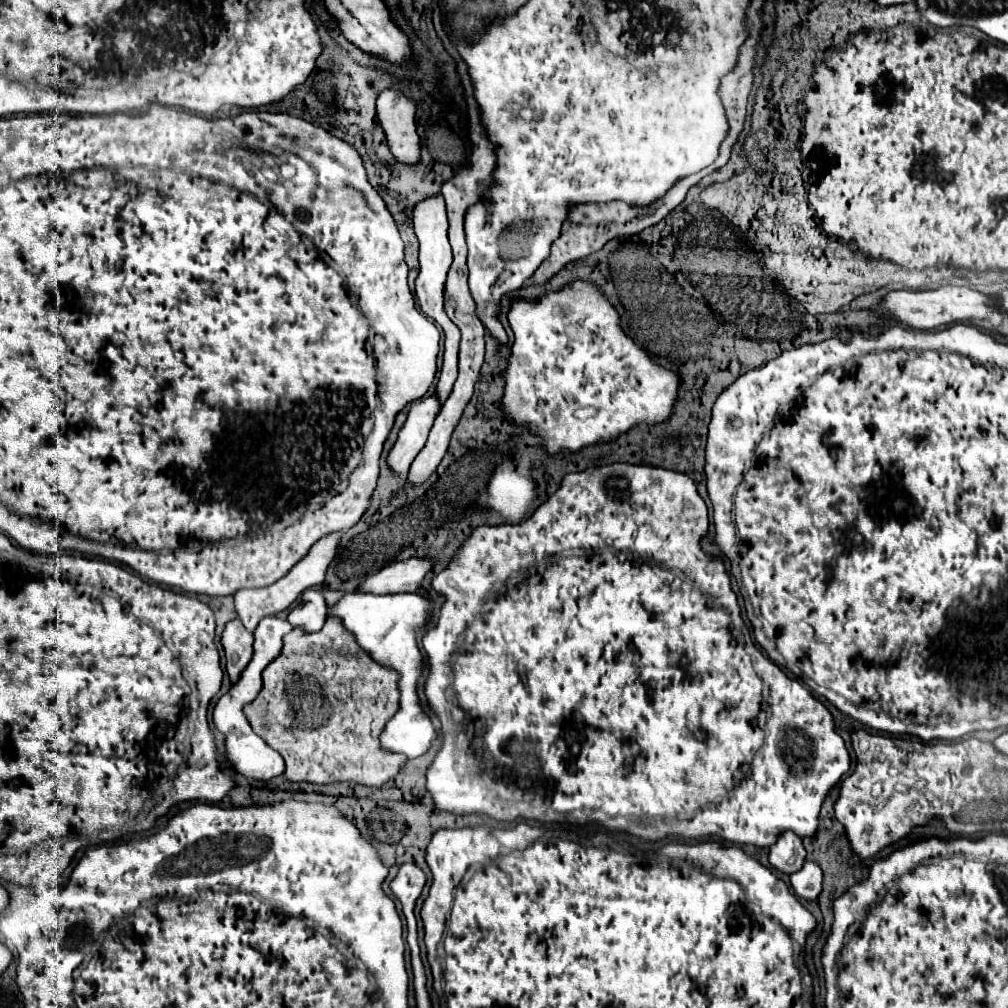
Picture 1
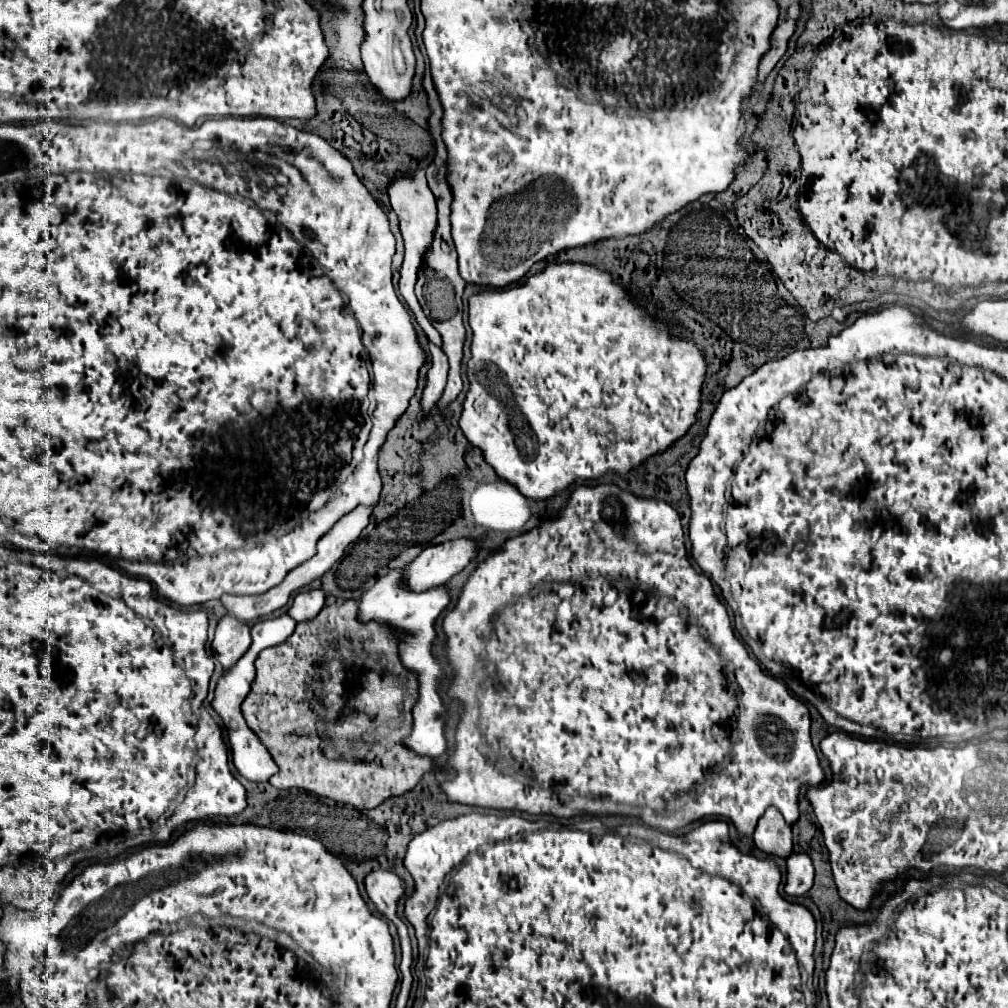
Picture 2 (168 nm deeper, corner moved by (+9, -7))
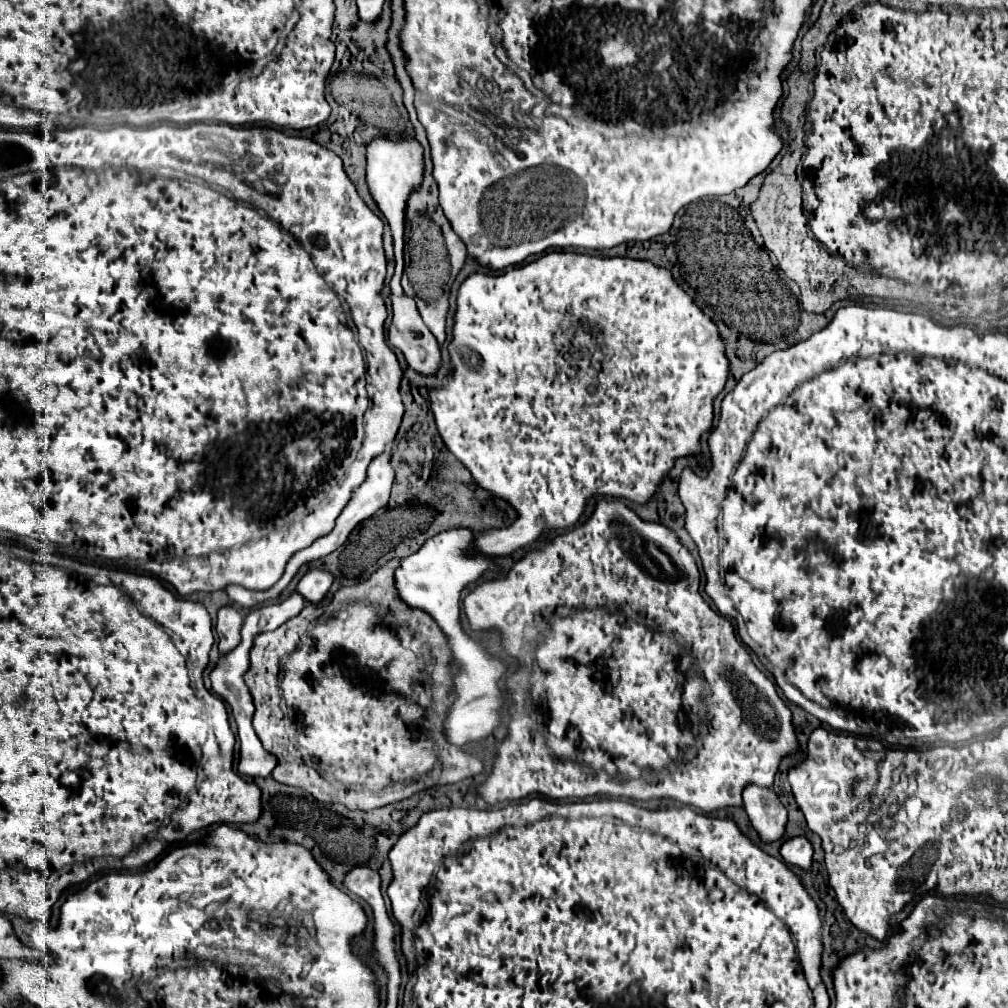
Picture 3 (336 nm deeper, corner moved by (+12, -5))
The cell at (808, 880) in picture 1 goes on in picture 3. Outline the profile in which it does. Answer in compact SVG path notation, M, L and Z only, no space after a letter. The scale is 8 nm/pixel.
M793 837L781 845L781 857L785 863L793 863L795 867L807 871L813 863L813 847L805 837Z

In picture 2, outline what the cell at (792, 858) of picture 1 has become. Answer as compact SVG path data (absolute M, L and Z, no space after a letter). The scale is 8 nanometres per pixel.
M768 807L754 831L754 843L770 855L788 857L792 853L792 827L774 811L774 807Z

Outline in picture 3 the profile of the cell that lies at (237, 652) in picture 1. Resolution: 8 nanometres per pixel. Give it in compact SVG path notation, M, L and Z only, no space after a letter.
M223 607L219 609L219 617L217 617L217 635L219 635L219 653L227 655L229 651L233 651L239 641L241 641L241 625L243 625L243 617L239 615L239 611L235 607Z

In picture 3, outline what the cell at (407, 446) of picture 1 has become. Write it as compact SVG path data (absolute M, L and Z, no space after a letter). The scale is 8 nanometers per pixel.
M395 297L393 301L393 323L389 327L389 345L403 351L407 363L421 375L435 375L441 367L441 351L423 323L415 301L411 297Z

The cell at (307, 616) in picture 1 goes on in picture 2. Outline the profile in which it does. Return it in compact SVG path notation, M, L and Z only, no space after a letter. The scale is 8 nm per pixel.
M308 589L308 591L298 593L288 611L290 617L298 623L314 619L318 615L318 611L324 607L324 597L326 597L326 593L322 589Z

